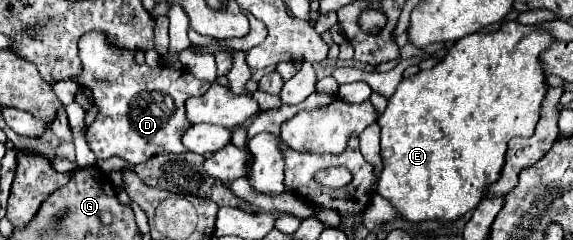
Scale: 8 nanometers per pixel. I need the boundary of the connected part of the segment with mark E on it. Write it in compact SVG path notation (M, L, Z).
M508 22L498 32L458 40L440 64L430 70L420 70L398 84L386 110L378 118L382 170L376 194L394 206L400 220L410 224L426 220L454 222L478 206L486 188L494 184L502 172L508 140L514 136L530 136L538 124L540 104L546 94L546 74L538 56L552 40L544 30Z

